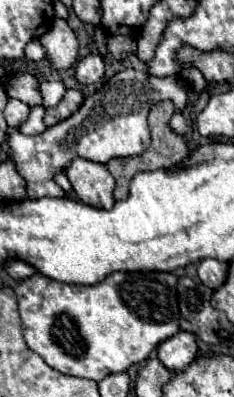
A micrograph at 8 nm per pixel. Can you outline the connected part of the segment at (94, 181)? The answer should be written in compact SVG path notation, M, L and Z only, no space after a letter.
M76 157L66 169L66 177L82 203L98 209L112 209L114 177L108 173L106 165Z

